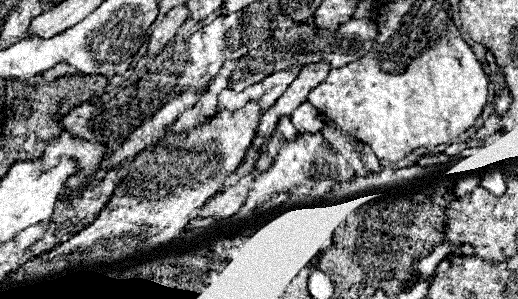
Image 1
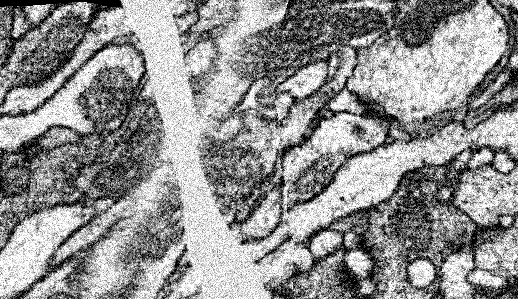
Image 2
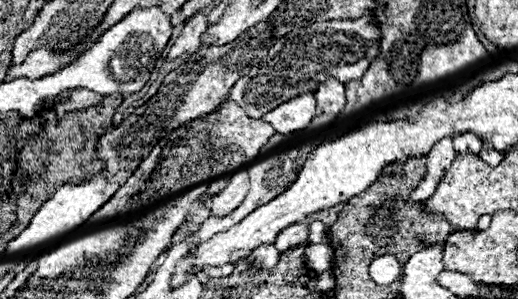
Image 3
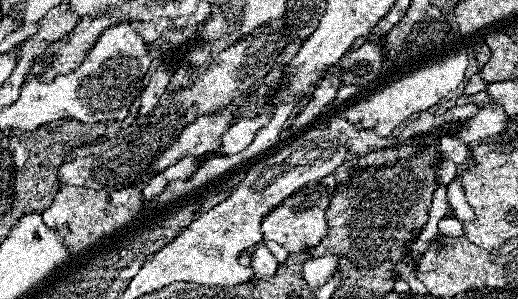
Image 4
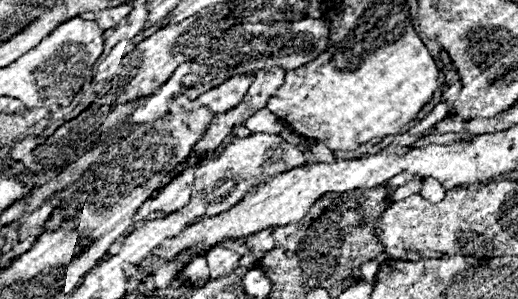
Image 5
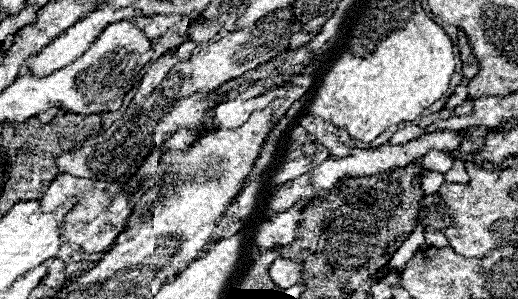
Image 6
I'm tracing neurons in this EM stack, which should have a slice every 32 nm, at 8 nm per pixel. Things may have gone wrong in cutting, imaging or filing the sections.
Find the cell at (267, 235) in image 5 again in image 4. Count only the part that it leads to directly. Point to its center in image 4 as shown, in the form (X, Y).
(298, 231)

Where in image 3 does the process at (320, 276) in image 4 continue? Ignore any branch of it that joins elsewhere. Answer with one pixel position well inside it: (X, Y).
(320, 258)

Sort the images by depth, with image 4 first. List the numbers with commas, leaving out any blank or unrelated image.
4, 6, 1, 5, 2, 3

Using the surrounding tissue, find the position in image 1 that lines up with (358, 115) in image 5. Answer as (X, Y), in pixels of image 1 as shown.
(403, 120)

